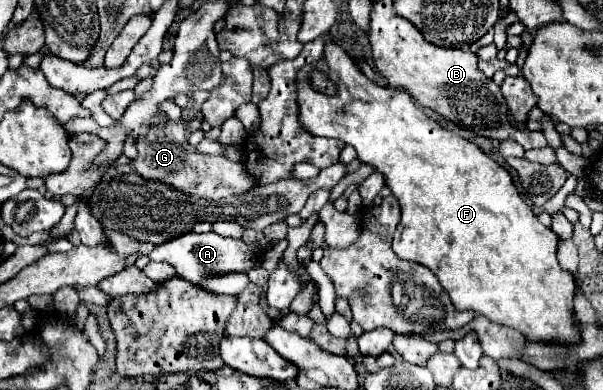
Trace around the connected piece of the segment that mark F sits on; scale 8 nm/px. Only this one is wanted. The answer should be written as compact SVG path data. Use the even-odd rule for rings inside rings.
M337 44L325 46L323 64L301 69L297 85L299 120L303 128L311 134L351 144L359 160L375 166L399 198L401 222L397 224L393 240L393 252L399 258L419 262L433 270L457 310L473 310L495 324L517 328L525 332L529 340L561 340L561 344L573 344L573 340L577 340L577 322L573 314L573 300L577 296L575 276L559 266L559 238L551 228L539 224L505 168L491 160L477 144L443 130L417 108L407 92L367 80L361 70L357 70L351 56ZM313 69L326 73L335 82L337 94L321 94L309 86Z

